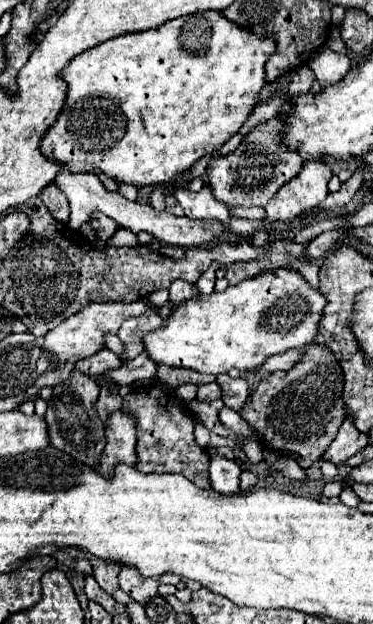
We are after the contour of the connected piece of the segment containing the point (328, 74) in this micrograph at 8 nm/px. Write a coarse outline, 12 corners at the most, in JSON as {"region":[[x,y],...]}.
{"region":[[323,47],[308,66],[321,87],[339,83],[351,69],[347,55]]}

